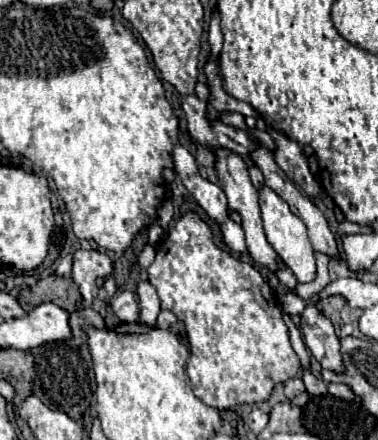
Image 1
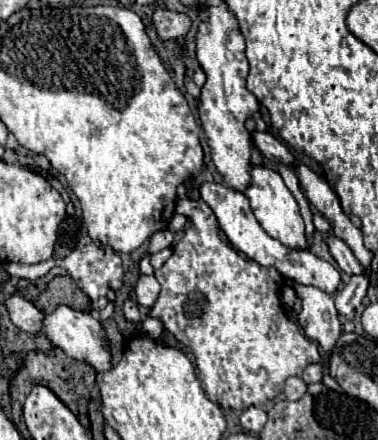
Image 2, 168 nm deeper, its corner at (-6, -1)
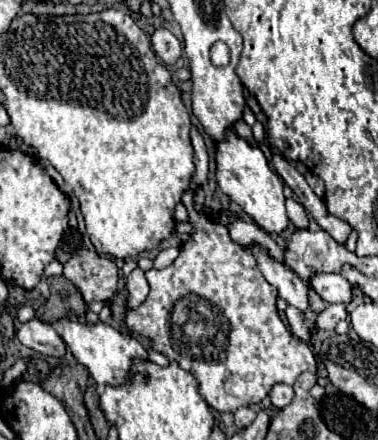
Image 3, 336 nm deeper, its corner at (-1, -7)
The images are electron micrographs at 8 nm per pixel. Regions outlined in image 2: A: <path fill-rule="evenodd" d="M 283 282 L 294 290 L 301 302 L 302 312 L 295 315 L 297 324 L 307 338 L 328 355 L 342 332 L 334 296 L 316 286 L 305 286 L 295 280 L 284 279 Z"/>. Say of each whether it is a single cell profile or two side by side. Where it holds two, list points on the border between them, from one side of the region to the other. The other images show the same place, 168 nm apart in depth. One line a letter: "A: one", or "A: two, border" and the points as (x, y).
A: one

